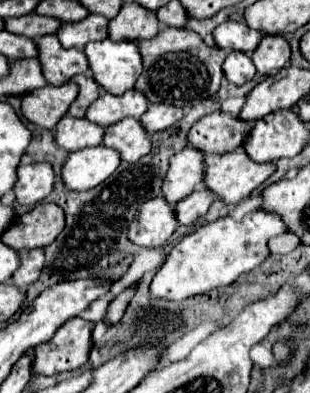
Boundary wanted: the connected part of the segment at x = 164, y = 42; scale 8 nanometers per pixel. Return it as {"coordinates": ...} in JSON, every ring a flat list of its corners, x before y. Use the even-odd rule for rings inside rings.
{"coordinates":[[161,27,153,39,139,41,137,47,143,59,143,73,139,75,135,89,141,91,149,103,165,103,189,109,197,101,217,95,223,77,221,65,227,57,225,49,207,47,195,31,175,27]]}

